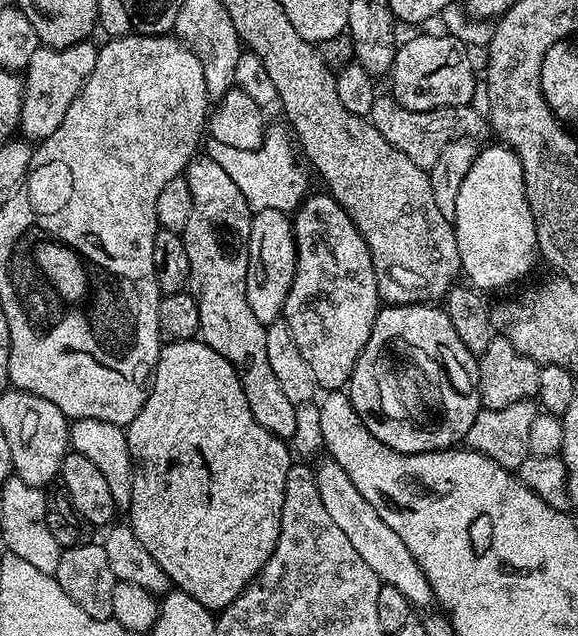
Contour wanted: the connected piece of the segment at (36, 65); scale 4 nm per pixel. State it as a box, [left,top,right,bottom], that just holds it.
[19,40,98,143]

